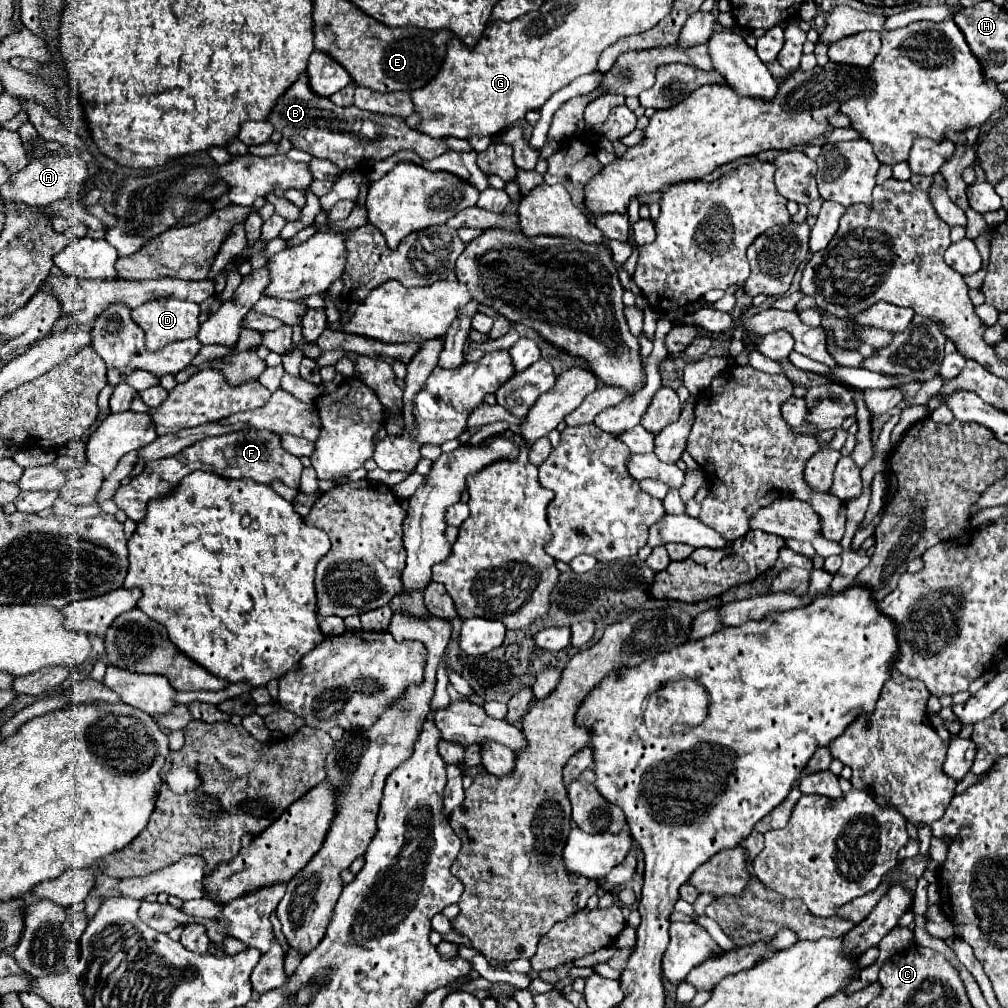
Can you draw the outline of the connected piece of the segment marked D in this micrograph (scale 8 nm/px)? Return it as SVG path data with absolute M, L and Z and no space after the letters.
M155 299L133 309L133 321L145 331L147 349L163 349L173 341L189 339L199 329L199 305L179 299Z

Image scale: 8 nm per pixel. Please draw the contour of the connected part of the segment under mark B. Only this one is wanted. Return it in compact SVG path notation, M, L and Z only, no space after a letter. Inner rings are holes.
M305 73L275 101L275 107L271 109L267 121L275 131L289 139L295 149L301 149L317 159L333 161L341 171L371 169L373 163L379 163L401 149L411 149L423 159L435 159L447 151L445 143L433 137L425 137L425 133L417 133L417 129L409 127L403 117L389 117L381 113L377 115L361 111L355 105L339 107L333 105L333 101L327 97L317 97L317 93L309 89L309 79L305 77ZM365 123L373 125L375 131L371 135L363 133Z

